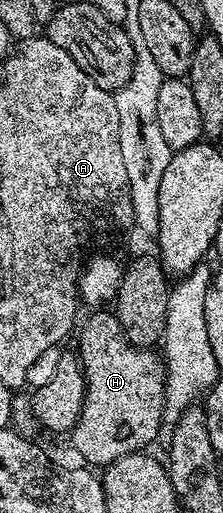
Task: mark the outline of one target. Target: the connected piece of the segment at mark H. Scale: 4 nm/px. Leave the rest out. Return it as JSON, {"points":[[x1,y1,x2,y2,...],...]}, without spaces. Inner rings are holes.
{"points":[[97,308,93,315,86,320,85,323,82,321,80,323,79,329,76,331,77,334,77,347,75,347,75,353,81,363,81,370,85,374,85,403,81,409,81,415,77,417,76,424,73,425,71,431,71,439,73,438,73,446,86,458,88,465,93,468,104,468,112,464,115,460,119,460,123,456,128,454,136,454,138,452,144,451,145,446,148,442,153,442,157,438,157,433,163,430,163,419,165,416,165,400,167,397,167,391,165,389,165,364,160,353,154,352,149,348,142,348,140,346,131,345,125,338,125,333,123,328,119,324,116,313,109,308]]}

